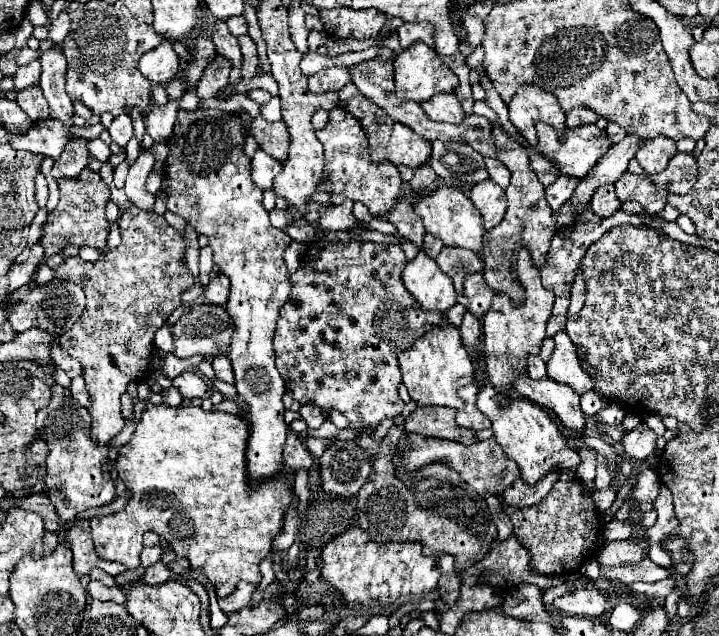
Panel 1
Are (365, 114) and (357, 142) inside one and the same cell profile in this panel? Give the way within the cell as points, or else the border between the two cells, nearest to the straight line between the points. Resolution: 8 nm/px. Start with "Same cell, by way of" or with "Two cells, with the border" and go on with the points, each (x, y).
Two cells, with the border (340, 106), (345, 111), (349, 111), (361, 123), (361, 127), (369, 142), (370, 160), (376, 162), (376, 164), (387, 162), (397, 166)

